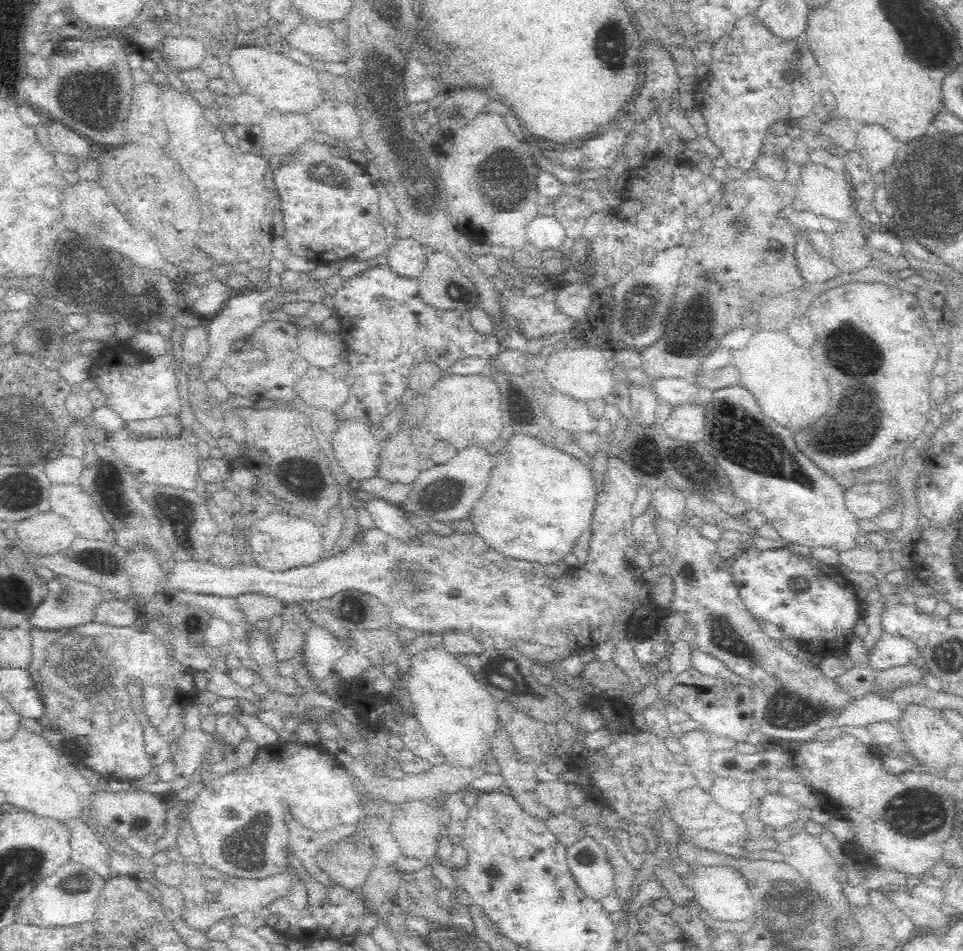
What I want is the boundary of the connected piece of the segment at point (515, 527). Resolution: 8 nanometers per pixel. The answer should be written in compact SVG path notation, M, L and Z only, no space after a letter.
M514 434L494 456L488 488L474 504L476 532L500 554L516 560L554 564L588 528L596 506L596 486L590 470L576 458L538 438Z

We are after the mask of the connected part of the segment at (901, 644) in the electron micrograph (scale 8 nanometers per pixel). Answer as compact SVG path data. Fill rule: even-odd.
M883 632L874 650L869 654L871 668L877 671L910 666L918 658L916 646L910 640L889 632Z

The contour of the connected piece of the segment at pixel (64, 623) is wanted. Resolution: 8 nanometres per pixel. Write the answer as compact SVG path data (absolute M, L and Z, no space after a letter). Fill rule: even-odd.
M58 575L47 582L49 591L41 606L36 608L34 614L29 619L29 630L42 630L42 634L50 634L48 630L56 630L58 632L70 632L76 630L80 626L88 626L94 624L94 608L98 608L103 601L103 592L95 586L87 582L80 582L67 576ZM46 630L46 632L44 632Z

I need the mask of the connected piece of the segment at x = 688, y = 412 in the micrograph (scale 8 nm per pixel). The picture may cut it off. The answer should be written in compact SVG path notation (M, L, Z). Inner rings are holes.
M680 406L670 412L668 422L662 424L662 430L668 438L682 442L700 442L704 438L704 414L696 406Z

